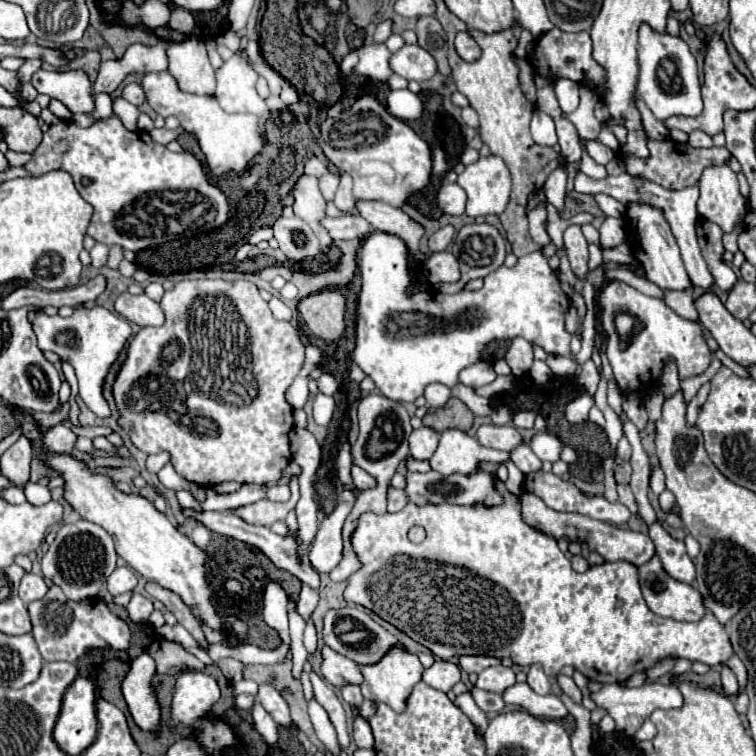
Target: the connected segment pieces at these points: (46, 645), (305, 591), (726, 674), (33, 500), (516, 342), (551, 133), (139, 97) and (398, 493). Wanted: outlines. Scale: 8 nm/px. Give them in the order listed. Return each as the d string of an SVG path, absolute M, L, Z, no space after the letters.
M52 585L44 599L28 603L28 613L32 619L32 635L40 649L42 659L46 661L76 662L86 649L112 647L112 649L128 649L130 629L118 619L104 601L88 599L88 601L68 601L58 585Z
M302 585L302 591L300 591L300 599L298 599L298 613L302 615L304 621L310 619L310 615L314 613L318 605L318 593L306 585Z
M722 667L720 675L722 675L722 689L724 689L724 693L726 693L728 697L734 697L736 691L738 691L738 681L736 681L734 673L732 673L728 667Z
M26 483L24 487L24 493L26 493L26 501L30 505L46 505L50 501L50 491L46 485L38 485L38 483Z
M516 337L516 339L512 339L512 345L506 351L506 357L504 359L510 365L512 375L518 377L518 375L526 373L532 367L532 345L526 339Z
M536 109L534 117L532 117L532 123L530 123L530 131L532 131L532 139L538 143L538 145L556 145L556 129L554 129L554 121L552 117L548 117L544 111Z
M128 83L128 85L124 85L122 97L128 99L132 105L144 103L144 91L142 91L142 87L140 87L138 83Z
M392 487L392 489L390 489L390 497L388 497L388 511L390 511L390 513L396 513L396 511L400 511L406 503L408 503L408 495L404 493L404 489Z

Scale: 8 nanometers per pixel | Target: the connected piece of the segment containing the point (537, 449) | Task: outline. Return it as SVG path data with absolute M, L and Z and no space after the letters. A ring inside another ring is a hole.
M538 431L532 439L530 439L530 449L536 453L536 457L540 457L542 461L558 461L558 455L560 455L560 449L562 449L562 443L550 435L548 431Z

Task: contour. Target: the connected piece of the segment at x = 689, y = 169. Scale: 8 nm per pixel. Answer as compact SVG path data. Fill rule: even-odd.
M648 137L648 149L650 149L650 155L644 157L644 161L640 161L640 157L628 157L622 153L626 171L632 175L638 175L638 177L644 177L648 181L654 181L666 189L684 189L684 187L694 185L700 179L704 167L728 163L728 155L730 155L726 147L696 149L688 143L676 143L670 137L666 137L666 139L650 139Z

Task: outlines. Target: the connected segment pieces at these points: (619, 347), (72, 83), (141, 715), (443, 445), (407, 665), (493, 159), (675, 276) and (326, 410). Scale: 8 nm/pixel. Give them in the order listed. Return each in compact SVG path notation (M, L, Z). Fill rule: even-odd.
M614 279L606 287L602 287L602 291L598 293L598 307L600 307L598 319L600 319L602 329L606 333L606 357L608 357L610 365L612 365L614 379L616 379L616 383L618 383L618 387L622 391L644 391L644 389L652 387L658 381L658 377L662 375L662 367L668 361L668 357L676 359L680 379L700 375L700 373L704 373L708 369L708 365L710 365L710 349L708 349L708 345L706 345L704 337L702 337L702 325L692 323L692 321L684 321L664 301L648 297L648 295L636 291L634 287ZM616 313L630 313L630 317L634 317L634 333L630 337L620 337L618 335L618 331L614 327L614 315Z
M40 69L32 75L32 85L38 93L60 99L72 113L92 113L94 93L92 81L82 69L74 71L46 71Z
M146 653L134 657L120 683L128 711L140 729L160 729L160 703L152 693L152 677L156 675L154 659Z
M446 429L440 433L440 443L430 457L430 465L440 475L474 475L480 463L500 463L506 459L506 451L480 447L478 441L468 433L458 429Z
M394 645L392 649L388 649L388 653L376 665L362 665L360 671L364 675L364 681L360 683L364 699L382 701L388 707L392 707L394 711L402 711L406 697L412 693L414 685L422 679L424 667L422 667L420 659L418 659L418 655L414 655L414 653L410 653L410 651Z
M488 155L488 157L480 157L476 163L468 165L464 169L464 173L458 175L458 185L468 193L468 205L466 205L466 213L470 217L478 217L478 215L500 215L506 205L508 205L508 197L510 197L510 173L508 167L504 165L502 157L496 155Z
M632 201L632 205L626 207L624 221L626 221L626 231L628 231L628 245L634 253L634 257L642 263L642 267L646 271L646 279L656 283L664 291L686 289L690 285L690 279L684 269L684 263L680 259L680 249L670 231L670 225L664 221L662 209L652 209L652 205Z
M318 393L314 397L314 421L318 425L328 425L334 413L334 397Z

